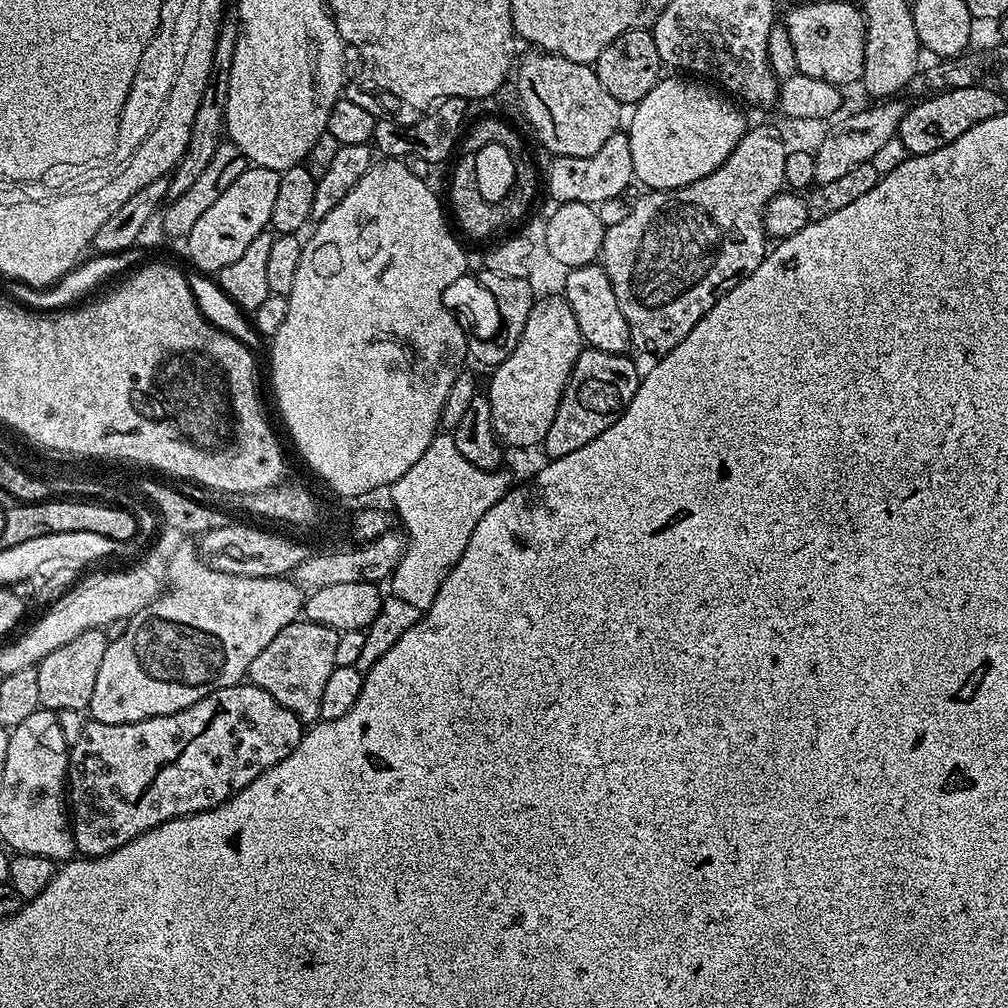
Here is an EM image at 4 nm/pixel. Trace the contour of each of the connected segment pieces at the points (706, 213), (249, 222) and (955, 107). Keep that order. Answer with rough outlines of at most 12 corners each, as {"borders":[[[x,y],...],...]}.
{"borders":[[[778,129],[645,191],[598,260],[635,351],[674,350],[766,255]],[[250,166],[186,238],[215,274],[272,223],[280,173]],[[995,87],[917,99],[898,138],[925,156],[1006,110]]]}

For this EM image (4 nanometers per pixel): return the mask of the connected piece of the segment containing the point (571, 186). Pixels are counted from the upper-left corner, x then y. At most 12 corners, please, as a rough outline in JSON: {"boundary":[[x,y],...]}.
{"boundary":[[623,131],[590,157],[553,155],[557,205],[601,206],[634,180]]}

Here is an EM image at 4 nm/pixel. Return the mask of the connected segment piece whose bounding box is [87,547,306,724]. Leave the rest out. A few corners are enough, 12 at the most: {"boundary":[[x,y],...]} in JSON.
{"boundary":[[195,547],[109,639],[91,719],[129,724],[241,683],[301,619],[295,579]]}

